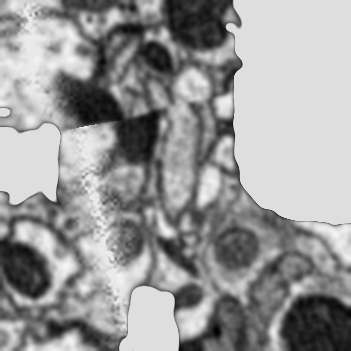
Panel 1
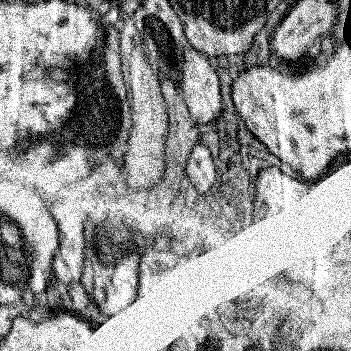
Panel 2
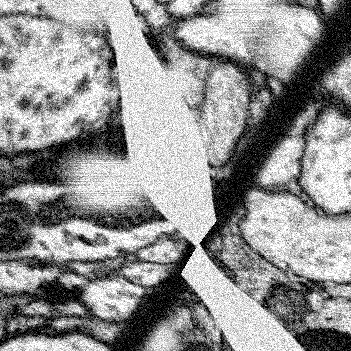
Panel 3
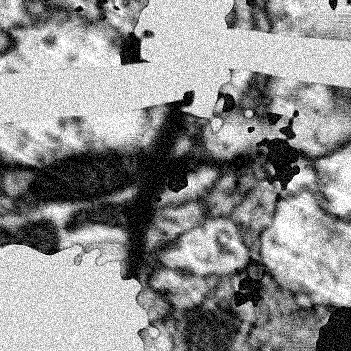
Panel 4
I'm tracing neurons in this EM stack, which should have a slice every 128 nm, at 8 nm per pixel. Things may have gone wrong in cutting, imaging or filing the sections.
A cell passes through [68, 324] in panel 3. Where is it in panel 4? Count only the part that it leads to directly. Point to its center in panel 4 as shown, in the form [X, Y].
[187, 291]

